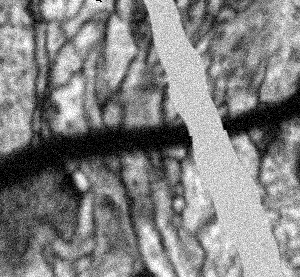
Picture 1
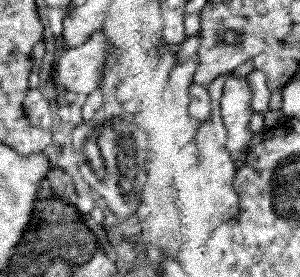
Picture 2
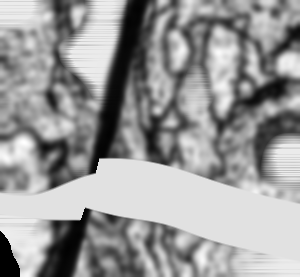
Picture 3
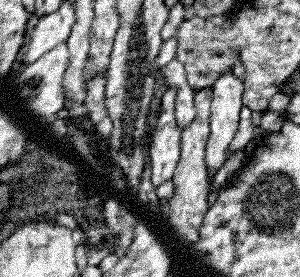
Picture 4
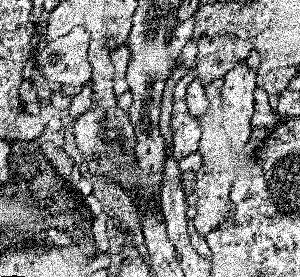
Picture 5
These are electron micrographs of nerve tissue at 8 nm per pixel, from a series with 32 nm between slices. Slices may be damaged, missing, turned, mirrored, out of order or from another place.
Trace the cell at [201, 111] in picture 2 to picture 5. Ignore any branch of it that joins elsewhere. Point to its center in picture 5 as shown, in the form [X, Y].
[198, 103]

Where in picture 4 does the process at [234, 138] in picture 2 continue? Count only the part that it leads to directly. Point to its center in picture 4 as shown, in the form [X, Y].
[227, 97]

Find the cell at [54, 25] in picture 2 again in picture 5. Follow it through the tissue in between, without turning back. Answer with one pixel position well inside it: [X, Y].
[50, 1]

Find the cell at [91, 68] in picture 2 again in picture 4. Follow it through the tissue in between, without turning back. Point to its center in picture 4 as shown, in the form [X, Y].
[34, 94]

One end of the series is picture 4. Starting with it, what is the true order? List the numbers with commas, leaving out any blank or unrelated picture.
4, 5, 1, 3, 2

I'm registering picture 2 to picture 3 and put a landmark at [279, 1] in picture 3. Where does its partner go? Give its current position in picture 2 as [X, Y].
[284, 31]

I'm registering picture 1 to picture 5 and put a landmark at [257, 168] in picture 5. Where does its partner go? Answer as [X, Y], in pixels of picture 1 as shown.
[279, 152]

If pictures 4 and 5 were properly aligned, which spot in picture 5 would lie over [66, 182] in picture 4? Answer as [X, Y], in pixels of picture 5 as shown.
[55, 195]

